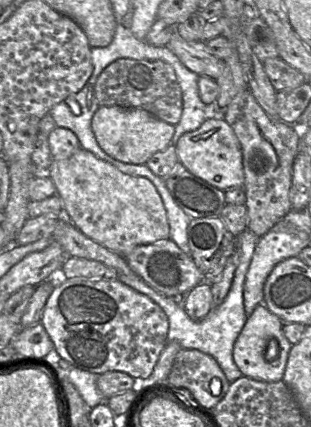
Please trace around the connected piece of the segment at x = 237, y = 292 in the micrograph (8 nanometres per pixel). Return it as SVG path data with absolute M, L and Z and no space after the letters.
M246 229L236 237L239 265L235 271L229 293L222 304L218 307L212 307L208 315L202 320L193 321L188 316L183 304L176 298L167 297L159 292L149 296L163 309L168 317L168 342L177 342L182 349L196 349L212 356L219 364L230 384L243 376L233 360L233 347L248 319L244 309L244 284L259 238L249 229Z

